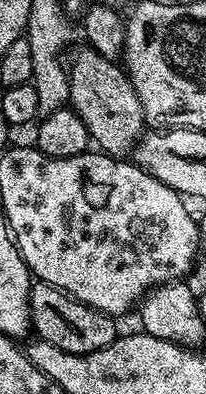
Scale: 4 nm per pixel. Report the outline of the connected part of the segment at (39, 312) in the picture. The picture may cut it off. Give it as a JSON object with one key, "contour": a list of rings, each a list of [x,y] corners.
{"contour":[[[34,280],[29,286],[29,310],[31,311],[32,332],[40,340],[55,343],[68,353],[90,353],[99,351],[116,341],[119,336],[118,322],[108,313],[101,313],[98,309],[87,307],[83,302],[48,285],[45,281]]]}

